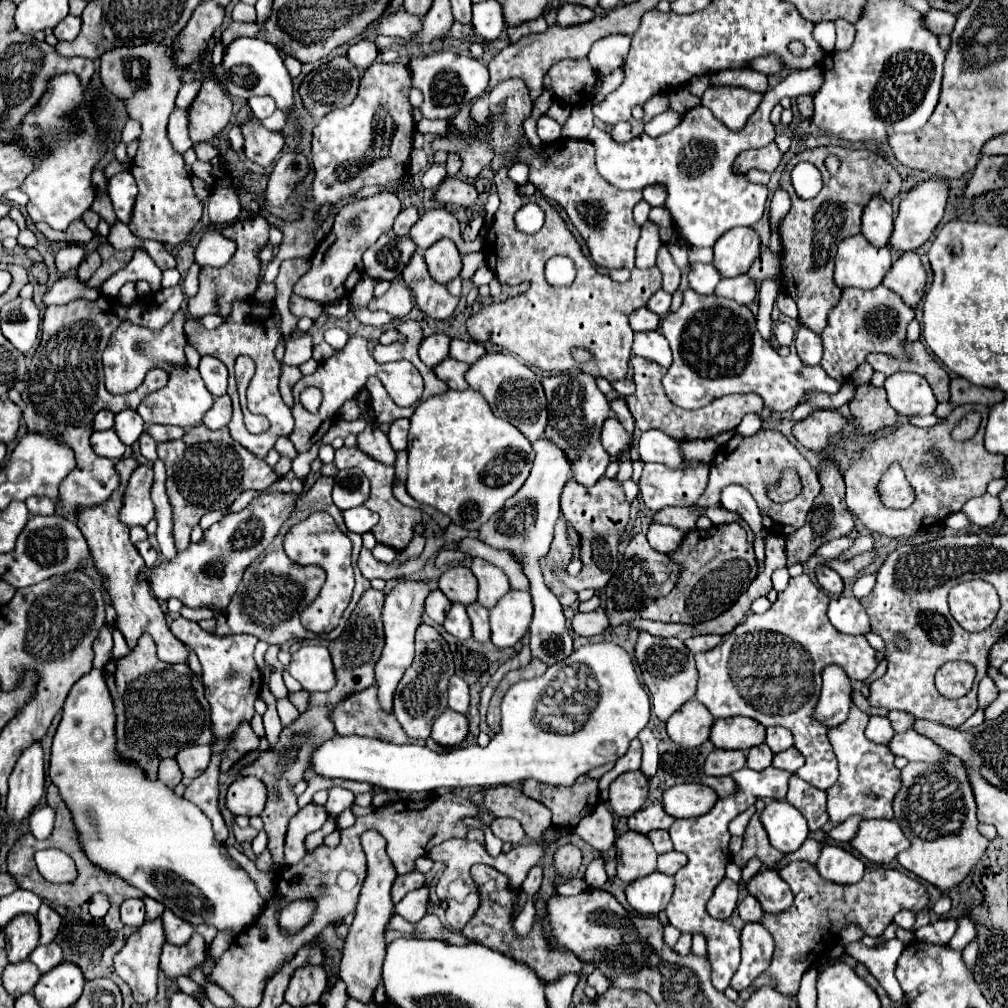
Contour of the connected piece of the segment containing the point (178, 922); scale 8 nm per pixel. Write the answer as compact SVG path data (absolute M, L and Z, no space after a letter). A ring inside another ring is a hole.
M165 910L163 912L163 924L165 924L165 934L167 934L167 942L171 942L171 944L185 944L191 936L193 936L193 932L195 932L195 928L193 928L193 924L187 924L185 920L181 920L179 916L175 916L175 914L171 914L169 910Z

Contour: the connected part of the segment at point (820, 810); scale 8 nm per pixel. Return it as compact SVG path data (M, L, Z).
M795 774L789 778L787 802L805 816L811 832L819 830L829 820L827 810L825 810L825 800L827 800L827 794L823 790L811 786L809 782L801 780Z

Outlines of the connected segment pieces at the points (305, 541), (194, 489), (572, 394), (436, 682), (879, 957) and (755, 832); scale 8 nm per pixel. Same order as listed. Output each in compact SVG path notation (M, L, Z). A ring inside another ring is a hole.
M315 512L315 516L309 516L307 520L299 522L285 534L285 552L293 562L301 564L315 564L325 570L327 580L319 592L319 598L305 608L301 620L303 626L315 634L327 634L331 632L337 624L339 618L343 616L347 604L351 602L351 592L353 592L353 566L351 566L351 540L347 534L343 534L337 526L335 520L327 512Z
M199 424L181 440L159 444L157 454L167 466L167 496L173 506L173 536L177 550L189 546L189 534L193 526L199 524L201 516L229 508L243 490L265 490L277 482L275 470L233 440L229 428L209 430Z
M569 370L557 376L545 376L541 378L541 384L545 388L549 410L545 438L555 440L555 444L559 444L559 448L563 448L567 456L575 460L573 478L583 486L593 486L605 474L605 468L611 462L609 454L605 452L599 440L599 428L603 426L603 420L611 414L609 400L597 388L595 378L579 370Z
M421 624L415 636L415 660L405 670L393 698L393 712L407 732L407 736L415 740L427 740L431 734L431 726L435 718L447 708L447 684L453 676L453 656L443 640L443 636L429 624Z
M889 940L885 946L879 946L879 948L869 948L863 942L853 942L853 944L843 946L845 954L863 962L873 972L873 976L883 984L883 988L889 992L889 996L899 1006L901 1006L903 990L901 990L899 982L895 980L895 962L897 962L903 946L905 944L899 940Z
M762 799L757 800L755 803L755 816L751 818L751 824L747 824L743 848L733 858L733 862L741 869L751 859L751 856L759 856L765 866L775 866L783 858L781 852L775 852L775 848L771 848L769 838L767 838L767 832L765 832L763 824L761 824L760 814L765 806L766 804Z

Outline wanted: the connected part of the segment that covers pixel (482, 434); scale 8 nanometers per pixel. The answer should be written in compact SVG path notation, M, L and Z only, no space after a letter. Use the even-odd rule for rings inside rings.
M467 388L463 392L447 390L443 394L431 396L423 400L415 414L411 416L409 430L409 476L407 476L407 492L421 504L427 504L451 518L453 524L463 526L467 530L477 530L483 526L499 508L503 508L505 500L511 498L527 480L533 448L531 442L511 424L499 420L479 392Z

